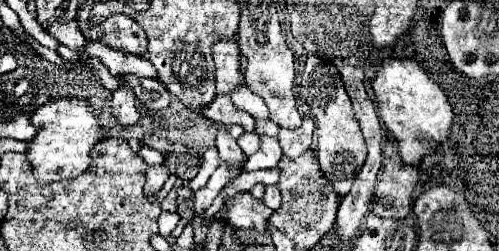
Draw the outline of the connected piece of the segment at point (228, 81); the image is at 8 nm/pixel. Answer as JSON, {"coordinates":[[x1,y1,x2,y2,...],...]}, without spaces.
{"coordinates":[[236,40,216,42,212,52,216,62,216,94,232,94,234,88,244,86,244,72,240,70,240,50]]}

